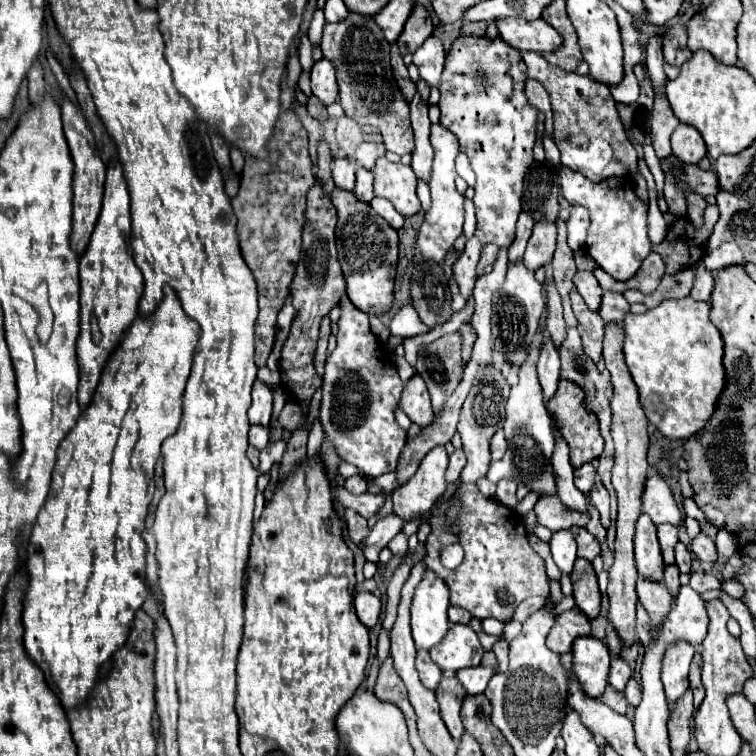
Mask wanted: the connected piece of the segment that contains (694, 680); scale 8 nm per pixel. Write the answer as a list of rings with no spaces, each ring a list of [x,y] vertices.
[[[696,652],[694,660],[690,664],[690,690],[694,694],[694,706],[698,708],[702,698],[704,698],[704,686],[700,682],[700,664],[702,664],[702,656]]]

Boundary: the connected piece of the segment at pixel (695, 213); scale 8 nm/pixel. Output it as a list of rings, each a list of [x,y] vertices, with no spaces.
[[[686,192],[686,202],[688,202],[688,220],[690,220],[690,224],[694,228],[702,228],[706,200],[702,196],[696,196],[694,192]]]

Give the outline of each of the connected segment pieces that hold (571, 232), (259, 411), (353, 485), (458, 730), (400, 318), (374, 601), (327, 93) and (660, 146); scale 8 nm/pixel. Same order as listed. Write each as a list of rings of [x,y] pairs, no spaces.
[[[572,206],[566,226],[568,226],[568,246],[572,250],[582,250],[588,230],[588,210],[580,206]]]
[[[254,382],[252,406],[248,410],[250,424],[268,426],[270,424],[270,414],[272,414],[272,392],[270,392],[270,388],[266,384]]]
[[[350,476],[350,478],[346,478],[344,488],[352,494],[364,494],[368,490],[368,482],[362,476]]]
[[[442,678],[440,688],[436,690],[436,698],[438,698],[440,714],[442,714],[442,720],[448,728],[448,732],[452,734],[454,742],[460,742],[460,738],[464,734],[462,720],[460,720],[460,708],[466,698],[464,688],[460,688],[460,682],[456,678]]]
[[[406,304],[390,320],[390,332],[394,336],[408,338],[408,336],[426,334],[426,332],[430,332],[430,328],[426,324],[422,324],[422,320],[418,318],[418,312],[414,310],[414,306],[412,304]]]
[[[358,592],[354,598],[354,606],[356,606],[356,614],[360,618],[360,622],[366,628],[372,628],[378,622],[380,616],[380,598],[376,598],[370,592]]]
[[[318,60],[312,68],[310,74],[310,84],[312,84],[312,94],[324,104],[332,104],[338,98],[338,88],[336,88],[336,76],[334,76],[334,68],[332,64],[328,64],[328,60]]]
[[[654,98],[654,112],[652,112],[652,146],[658,158],[672,154],[670,150],[670,134],[680,122],[670,112],[670,104],[666,100]]]

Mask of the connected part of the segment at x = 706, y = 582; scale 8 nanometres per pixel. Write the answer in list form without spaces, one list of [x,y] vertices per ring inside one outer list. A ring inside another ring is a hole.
[[[693,570],[689,581],[689,586],[698,593],[712,589],[720,589],[722,581],[718,580],[711,572],[703,570]]]

